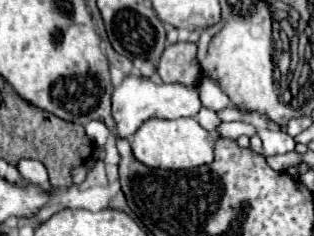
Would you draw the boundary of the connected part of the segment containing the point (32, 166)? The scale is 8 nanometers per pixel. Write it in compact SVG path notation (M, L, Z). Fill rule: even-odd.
M21 159L17 163L17 171L31 183L43 185L47 187L47 169L41 161L33 161L33 159Z

